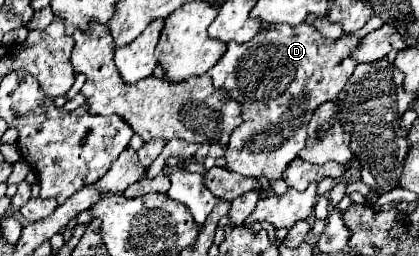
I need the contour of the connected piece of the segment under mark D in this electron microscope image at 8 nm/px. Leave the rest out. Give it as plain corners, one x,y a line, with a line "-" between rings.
306,22
288,26
288,24
272,24
264,30
260,30
250,42
238,44
238,42
228,42
228,48
224,56
214,64
214,68
208,72
214,88
226,88
230,96
238,102
242,102
242,118
244,124
238,126
230,142
226,146
226,168
250,176
256,180
276,180
282,178
282,172
286,166
298,156
298,152
306,144
306,124
322,102
334,100
336,94
344,88
348,82
352,70
356,68
356,62
350,58
350,50
360,44
358,38
354,36
342,36
338,40
322,38
318,30

